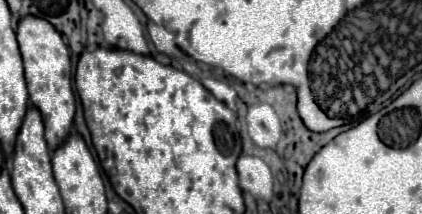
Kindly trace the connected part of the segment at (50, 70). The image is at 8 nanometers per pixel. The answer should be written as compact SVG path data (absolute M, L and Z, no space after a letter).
M24 16L18 22L16 28L20 54L24 60L24 72L26 72L26 84L30 102L40 110L44 128L46 128L46 140L48 146L54 150L60 144L60 138L70 132L72 118L74 118L74 92L72 92L72 64L68 46L62 40L62 34L46 20L38 16Z

